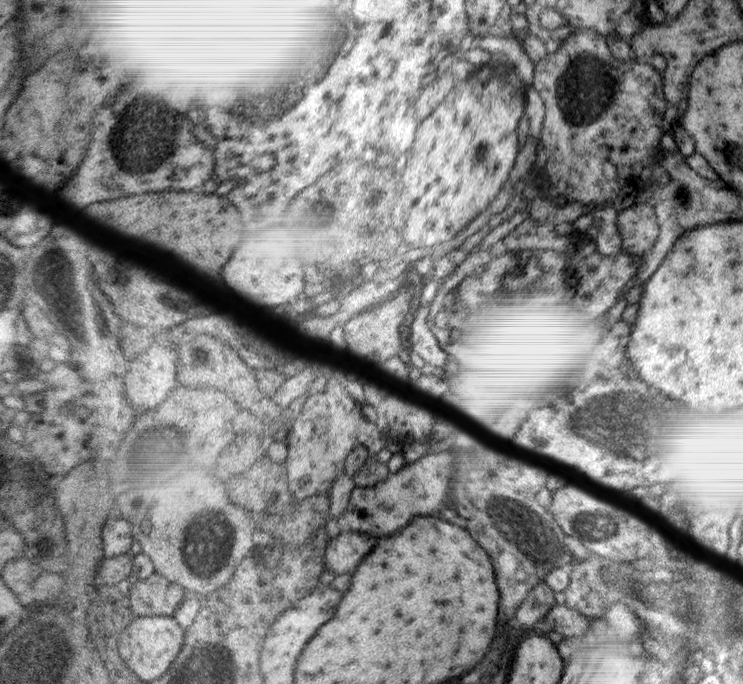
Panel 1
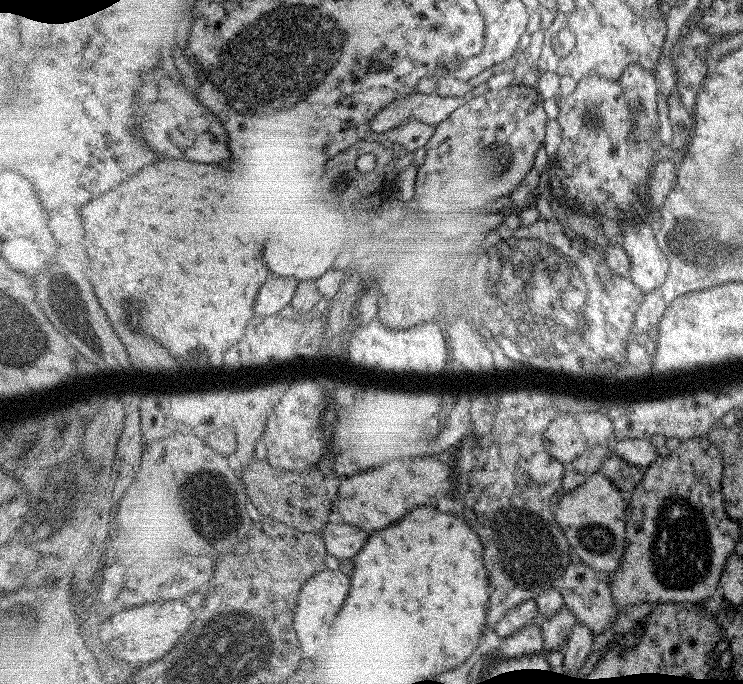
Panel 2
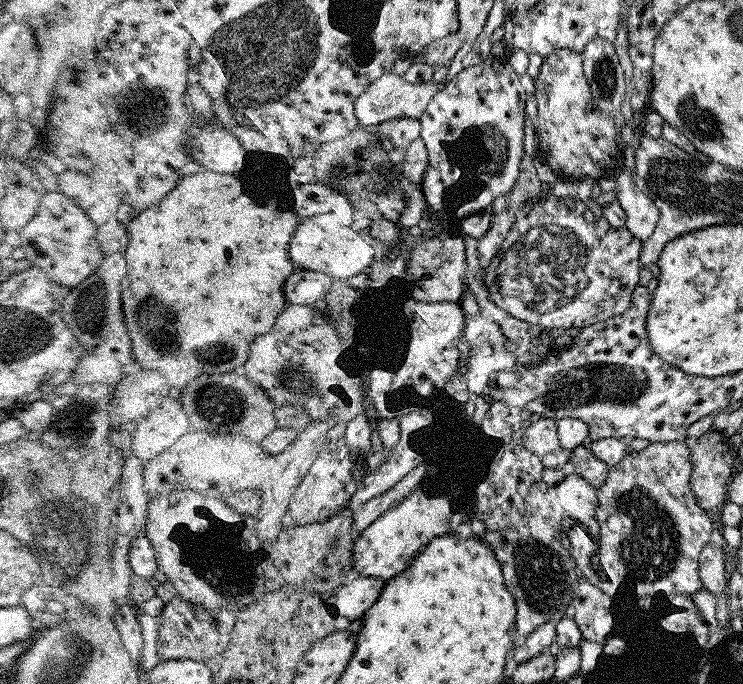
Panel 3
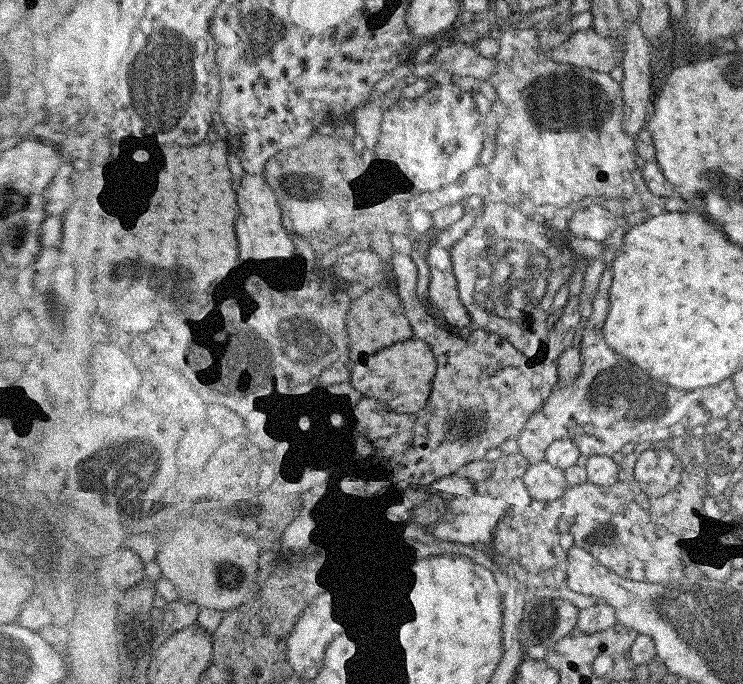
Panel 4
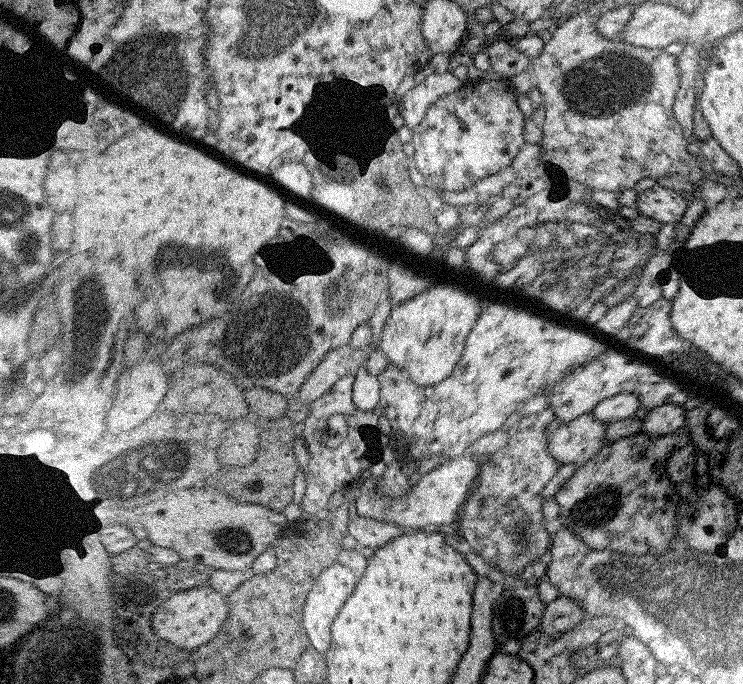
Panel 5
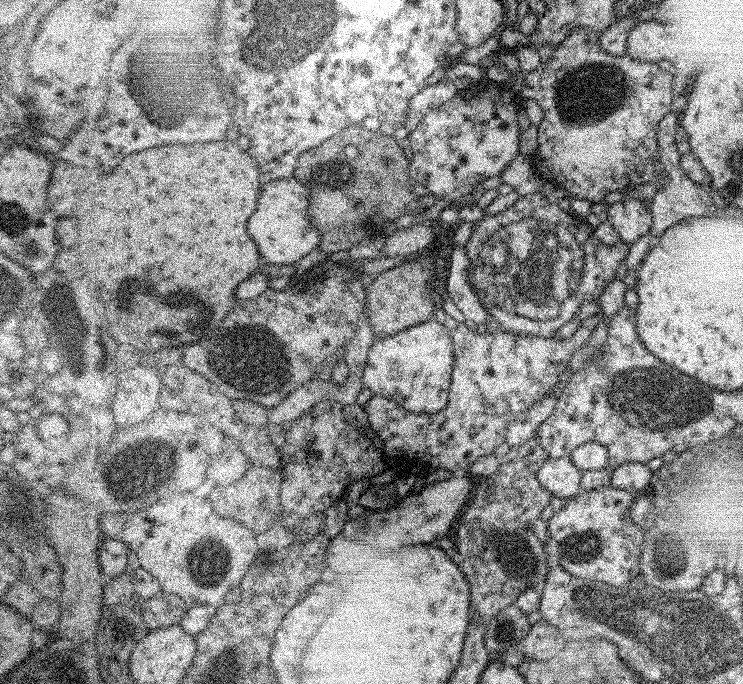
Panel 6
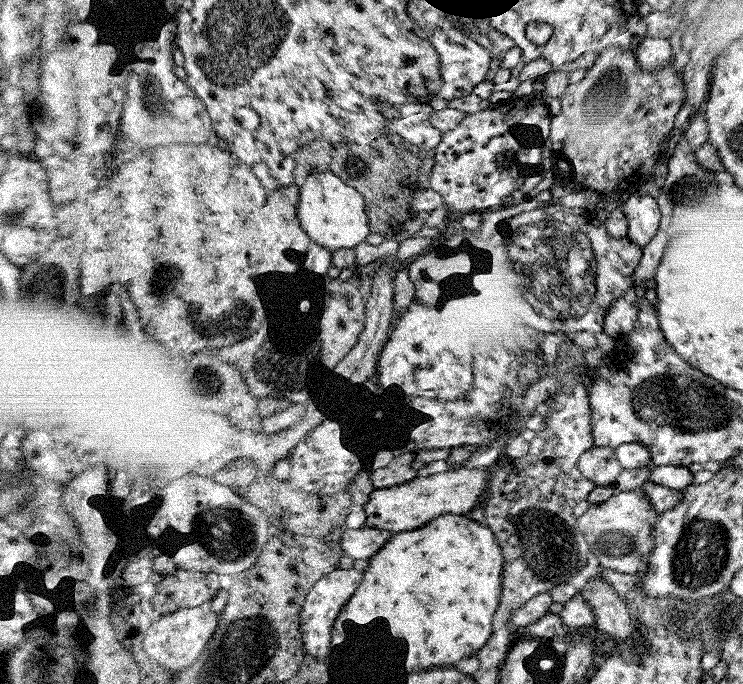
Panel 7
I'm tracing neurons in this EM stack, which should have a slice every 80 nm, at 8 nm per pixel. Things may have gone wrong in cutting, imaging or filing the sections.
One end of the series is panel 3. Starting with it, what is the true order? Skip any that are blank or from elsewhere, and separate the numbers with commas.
3, 2, 7, 1, 6, 5, 4

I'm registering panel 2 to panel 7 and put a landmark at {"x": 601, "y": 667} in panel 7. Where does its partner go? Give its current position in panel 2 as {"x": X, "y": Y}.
{"x": 590, "y": 674}

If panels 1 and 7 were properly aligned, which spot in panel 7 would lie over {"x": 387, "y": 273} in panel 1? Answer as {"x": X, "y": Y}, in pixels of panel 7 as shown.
{"x": 436, "y": 224}

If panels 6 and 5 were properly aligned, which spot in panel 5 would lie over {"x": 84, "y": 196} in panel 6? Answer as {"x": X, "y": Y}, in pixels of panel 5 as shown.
{"x": 85, "y": 181}

